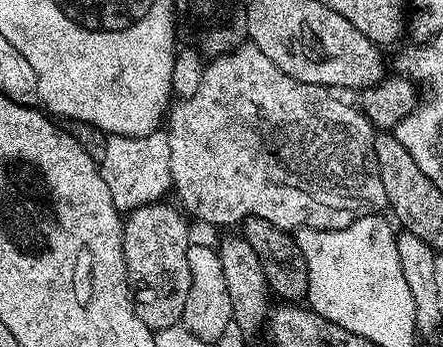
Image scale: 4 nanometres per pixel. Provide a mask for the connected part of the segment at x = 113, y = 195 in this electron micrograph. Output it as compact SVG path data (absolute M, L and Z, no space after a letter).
M158 131L137 137L106 135L104 145L95 156L97 174L107 186L112 204L118 210L125 208L125 199L131 206L153 204L160 201L166 191L172 189L166 140L167 136Z

